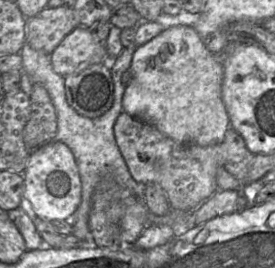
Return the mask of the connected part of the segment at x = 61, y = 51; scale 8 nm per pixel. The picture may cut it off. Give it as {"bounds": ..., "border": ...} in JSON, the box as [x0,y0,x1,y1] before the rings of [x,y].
{"bounds":[51,26,109,77],"border":[[[78,26],[51,54],[55,73],[65,77],[94,64],[109,63],[105,42],[98,41],[88,28]]]}

